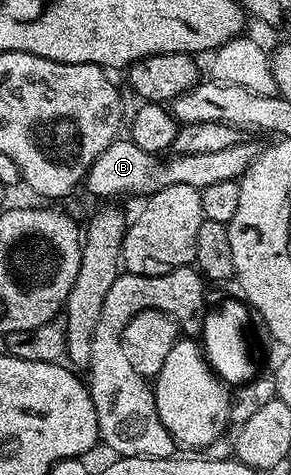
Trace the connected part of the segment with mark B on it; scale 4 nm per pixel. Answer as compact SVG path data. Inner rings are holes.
M119 137L108 145L108 149L104 149L104 153L100 153L100 157L96 157L96 161L92 161L84 180L84 191L86 187L88 194L102 199L98 201L110 201L113 200L110 199L113 195L142 195L141 197L149 197L156 194L158 190L167 189L170 185L190 185L201 189L208 185L216 185L219 181L237 181L250 168L254 158L258 156L259 150L259 144L243 141L217 153L171 154L169 157L163 157L140 149L140 145L136 145L129 137Z

